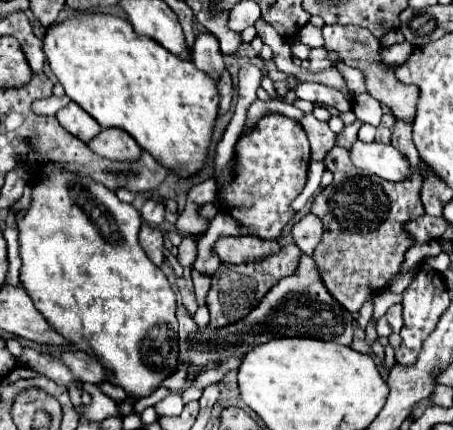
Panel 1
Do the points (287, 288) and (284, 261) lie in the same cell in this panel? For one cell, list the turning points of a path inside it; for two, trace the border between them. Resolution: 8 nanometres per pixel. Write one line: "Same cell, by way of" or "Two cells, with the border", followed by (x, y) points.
Two cells, with the border (242, 318), (248, 316), (251, 310), (254, 310), (259, 305), (259, 302), (267, 295), (267, 292), (279, 280), (289, 277), (297, 271), (302, 253)

